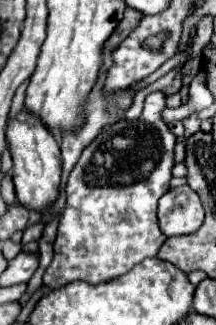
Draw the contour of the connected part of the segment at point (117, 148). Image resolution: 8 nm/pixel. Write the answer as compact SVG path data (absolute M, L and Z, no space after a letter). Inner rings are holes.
M149 95L147 99L145 99L145 107L143 107L143 113L141 113L141 117L139 119L133 119L133 121L129 121L129 119L121 119L121 121L117 121L115 125L111 125L111 127L105 127L85 149L83 149L83 153L81 153L81 159L77 161L77 165L73 167L73 171L71 171L71 175L69 175L69 181L67 181L67 187L65 187L65 191L67 191L67 207L65 207L65 213L63 213L63 217L59 219L59 229L57 229L57 239L55 239L55 257L53 257L53 261L51 261L51 265L47 267L47 271L45 271L45 275L43 275L43 283L49 287L49 289L55 289L55 287L61 287L61 285L67 285L67 283L71 283L71 281L77 281L77 279L81 279L81 281L89 281L89 283L101 283L101 281L109 281L109 279L115 279L115 277L119 277L119 275L123 275L123 273L127 273L133 265L137 265L141 259L145 259L145 257L155 257L157 255L157 251L159 251L159 247L163 245L163 241L167 239L165 235L163 235L163 231L159 229L159 219L157 219L157 201L159 201L159 197L161 195L165 195L167 193L167 189L169 189L169 181L171 181L171 169L173 169L173 165L175 165L175 153L173 153L173 149L175 149L175 141L177 141L177 137L171 133L171 129L167 127L167 123L163 121L163 109L167 107L167 103L165 103L165 95Z

